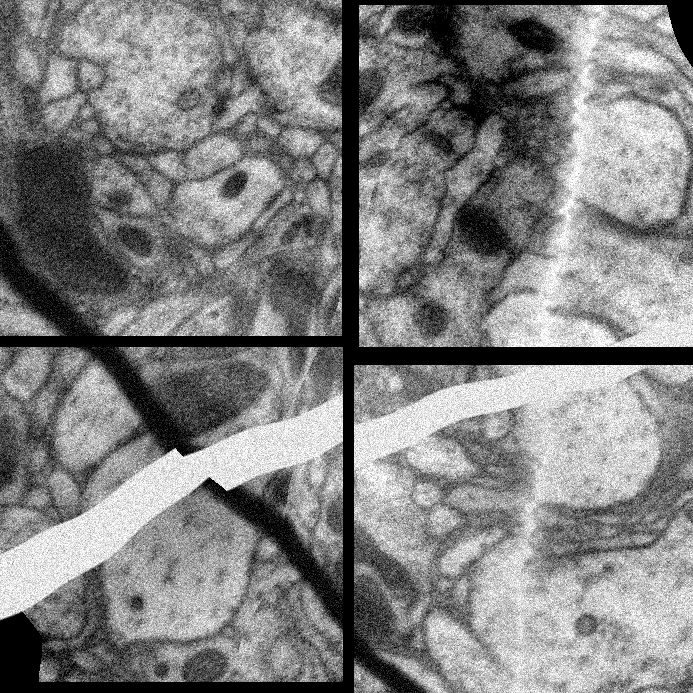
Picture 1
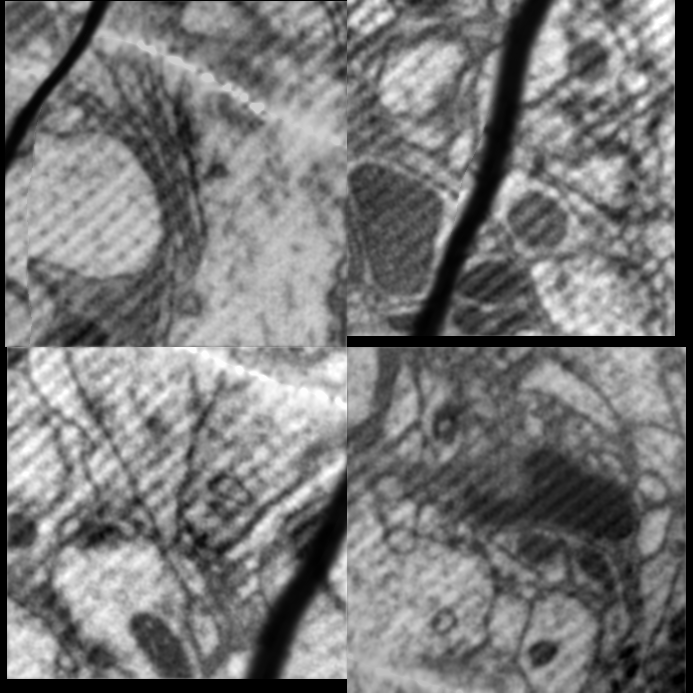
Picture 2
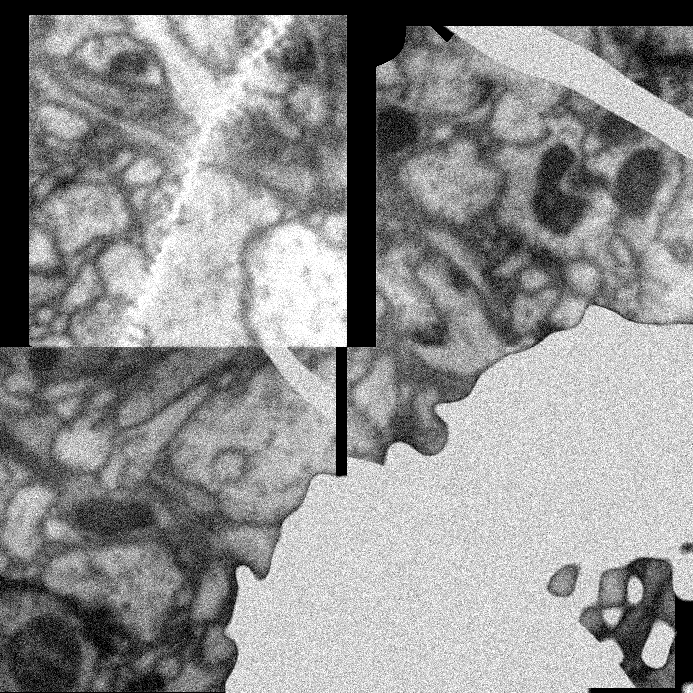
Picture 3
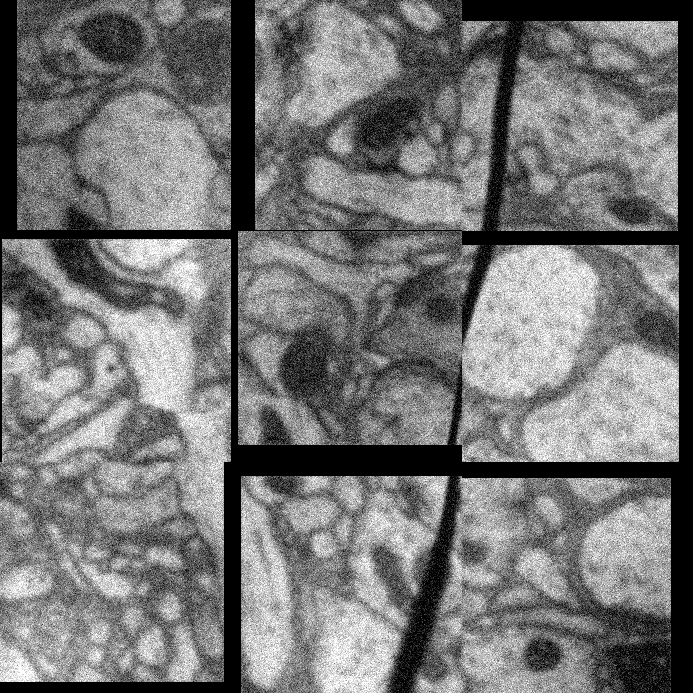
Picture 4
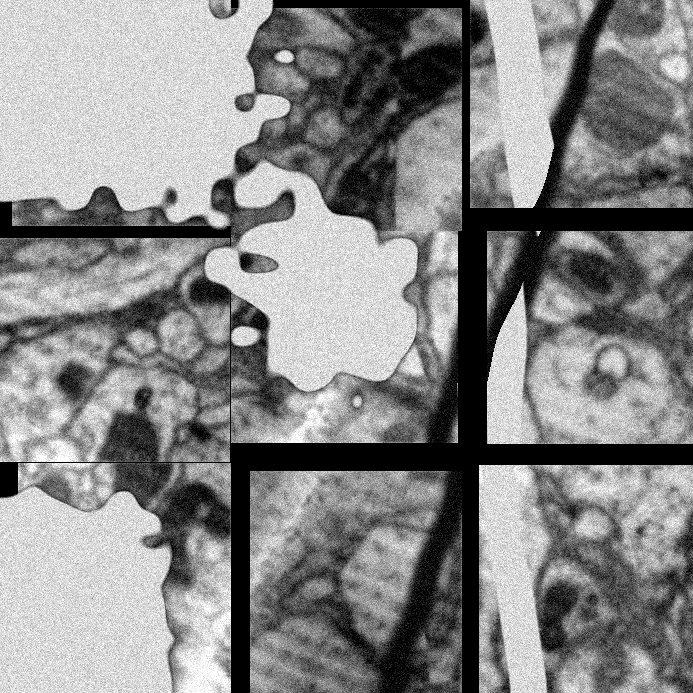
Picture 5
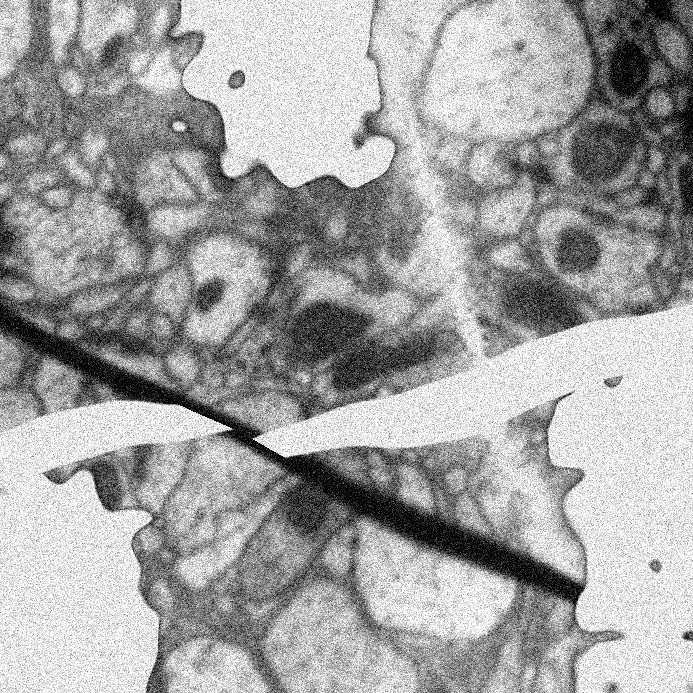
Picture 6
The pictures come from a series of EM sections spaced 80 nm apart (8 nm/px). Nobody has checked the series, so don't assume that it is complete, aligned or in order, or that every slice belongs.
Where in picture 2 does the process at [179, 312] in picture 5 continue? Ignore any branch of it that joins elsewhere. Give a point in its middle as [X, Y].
[510, 613]

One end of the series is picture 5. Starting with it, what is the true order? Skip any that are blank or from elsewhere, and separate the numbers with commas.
5, 4, 3, 6, 1, 2

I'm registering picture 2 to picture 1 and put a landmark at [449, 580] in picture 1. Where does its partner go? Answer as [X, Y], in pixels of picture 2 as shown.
[169, 34]

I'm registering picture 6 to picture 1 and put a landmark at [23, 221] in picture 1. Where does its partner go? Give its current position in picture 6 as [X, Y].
[180, 96]

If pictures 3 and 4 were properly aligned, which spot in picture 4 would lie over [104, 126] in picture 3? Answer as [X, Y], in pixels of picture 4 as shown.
[106, 437]

